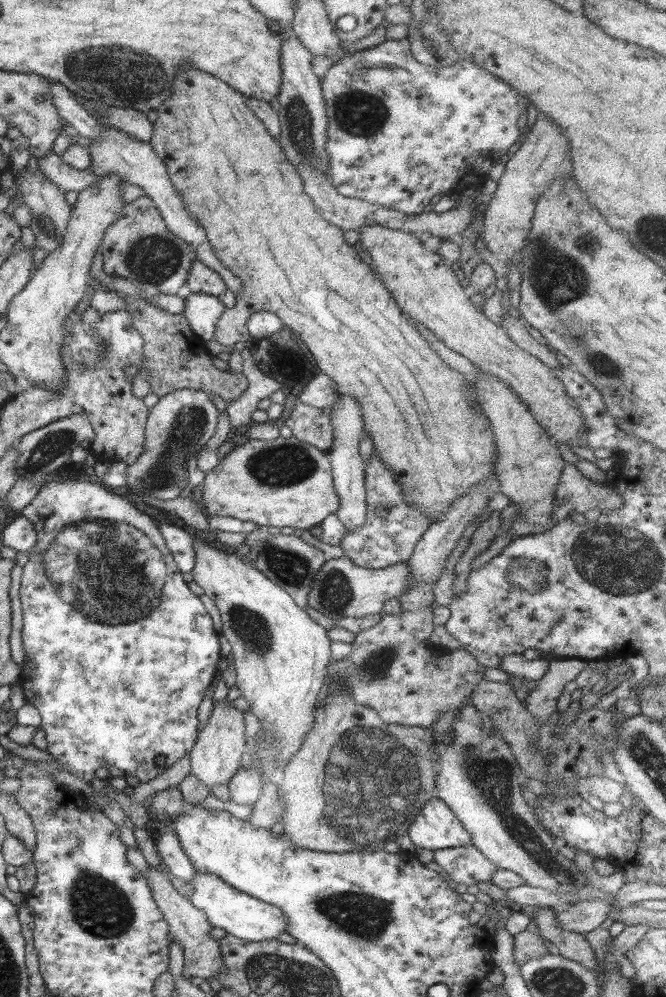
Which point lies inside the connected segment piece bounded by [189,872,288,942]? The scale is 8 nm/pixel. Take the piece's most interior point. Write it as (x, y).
(240, 915)

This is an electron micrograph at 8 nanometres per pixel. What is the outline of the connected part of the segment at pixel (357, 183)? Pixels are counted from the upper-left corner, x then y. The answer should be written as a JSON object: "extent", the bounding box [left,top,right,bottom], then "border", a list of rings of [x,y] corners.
{"extent":[320,37,528,215],"border":[[[407,37],[385,40],[360,55],[348,54],[326,72],[320,80],[329,120],[326,150],[338,194],[417,215],[424,213],[436,194],[455,194],[461,186],[475,186],[470,180],[462,184],[461,178],[476,174],[486,178],[492,166],[511,155],[523,139],[516,122],[526,112],[528,98],[478,64],[464,61],[448,67],[422,65],[413,57]]]}

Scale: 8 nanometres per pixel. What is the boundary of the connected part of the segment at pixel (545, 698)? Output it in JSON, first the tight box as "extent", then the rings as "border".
{"extent":[524,659,588,722],"border":[[[578,659],[551,661],[547,673],[540,680],[536,681],[534,689],[528,693],[524,703],[525,709],[530,712],[532,716],[535,716],[539,722],[549,722],[551,716],[557,713],[556,703],[564,692],[564,685],[567,682],[575,680],[576,676],[586,668],[588,668],[588,661]]]}

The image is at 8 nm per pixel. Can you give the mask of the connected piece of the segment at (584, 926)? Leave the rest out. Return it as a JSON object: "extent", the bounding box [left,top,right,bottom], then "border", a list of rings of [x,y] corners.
{"extent":[557,899,610,935],"border":[[[590,899],[582,904],[562,908],[557,919],[562,928],[585,935],[596,930],[609,916],[610,911],[610,902],[605,899]]]}

